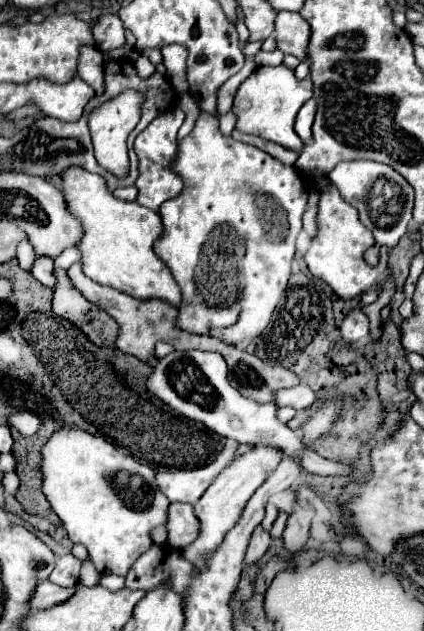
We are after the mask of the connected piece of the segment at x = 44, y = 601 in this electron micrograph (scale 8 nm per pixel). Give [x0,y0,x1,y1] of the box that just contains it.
[29,581,73,611]

